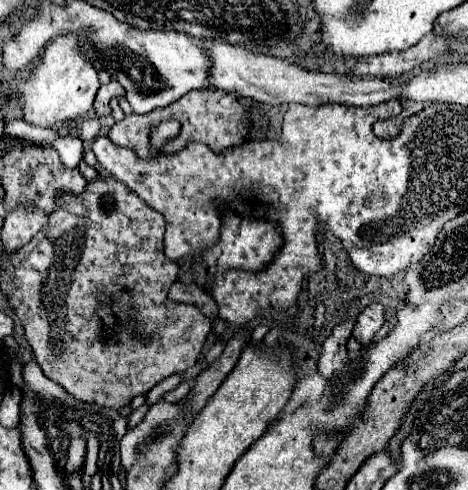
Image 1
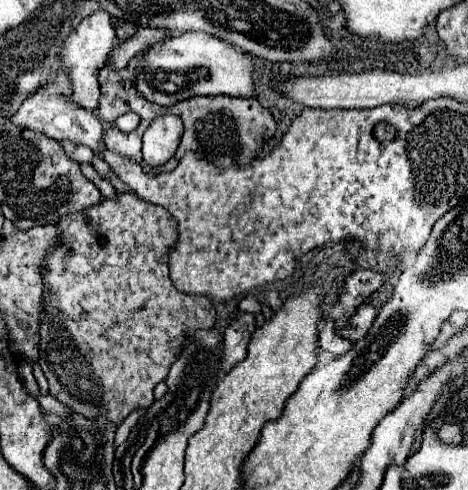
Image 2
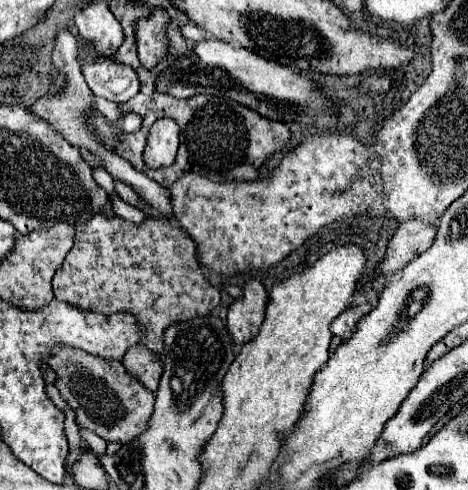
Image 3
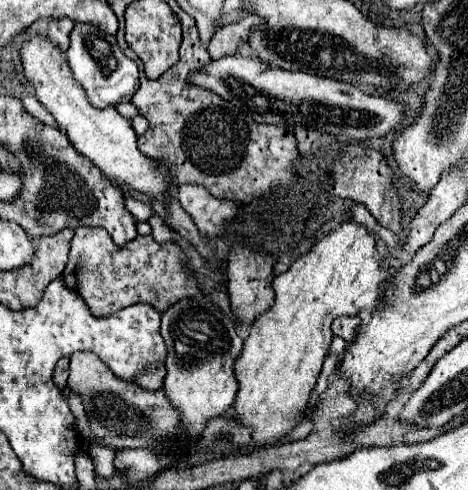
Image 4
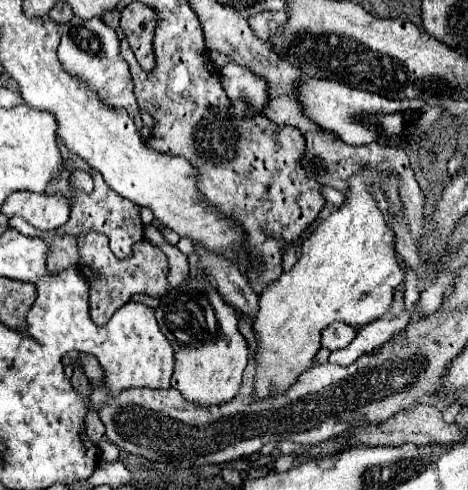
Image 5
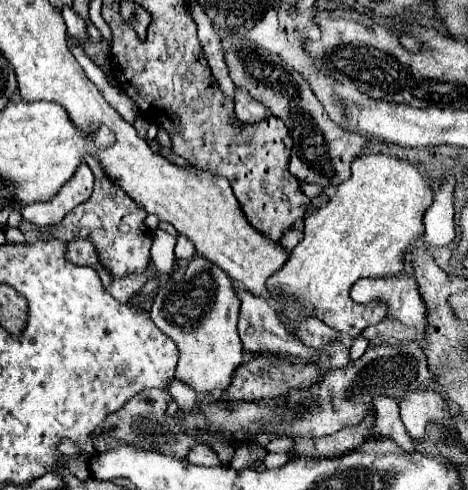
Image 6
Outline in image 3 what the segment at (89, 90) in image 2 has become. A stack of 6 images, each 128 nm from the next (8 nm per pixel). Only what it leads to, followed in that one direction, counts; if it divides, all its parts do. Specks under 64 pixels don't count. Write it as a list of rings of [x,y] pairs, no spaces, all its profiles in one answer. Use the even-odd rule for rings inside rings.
[[[92,4],[76,14],[78,38],[94,46],[96,56],[110,56],[122,44],[122,26],[106,4]],[[96,100],[96,106],[98,106],[98,112],[102,116],[106,116],[110,122],[116,122],[120,118],[120,114],[122,114],[118,110],[118,106],[114,102],[110,102],[110,100]]]

